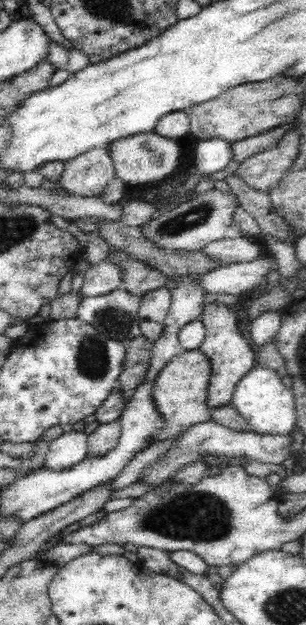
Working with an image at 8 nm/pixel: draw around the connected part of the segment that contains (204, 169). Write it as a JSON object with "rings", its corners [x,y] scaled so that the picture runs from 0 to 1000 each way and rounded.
{"rings":[[[699,221],[650,224],[634,235],[634,251],[627,251],[627,267],[634,277],[706,277],[732,270],[761,256],[758,226]]]}

